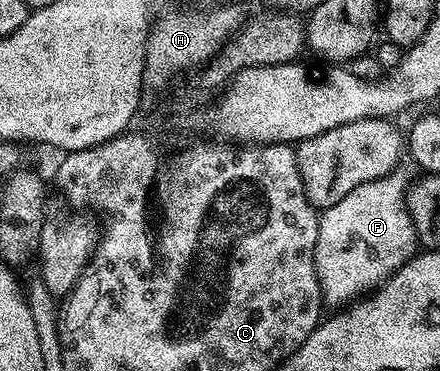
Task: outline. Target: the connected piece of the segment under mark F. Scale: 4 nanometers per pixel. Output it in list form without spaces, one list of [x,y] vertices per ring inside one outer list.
[[[394,170],[378,180],[363,182],[359,186],[355,186],[355,190],[351,190],[351,194],[347,194],[347,198],[339,198],[339,202],[335,202],[335,206],[324,209],[320,213],[321,225],[319,226],[319,238],[315,242],[315,258],[313,261],[315,262],[315,270],[317,271],[319,286],[321,287],[321,299],[326,305],[341,304],[337,306],[345,306],[358,298],[364,297],[366,294],[372,293],[380,288],[393,273],[398,272],[418,251],[419,245],[417,235],[415,234],[415,226],[413,225],[412,218],[409,217],[409,205],[407,203],[407,189],[410,187],[410,184],[411,179],[409,180],[407,173]]]

